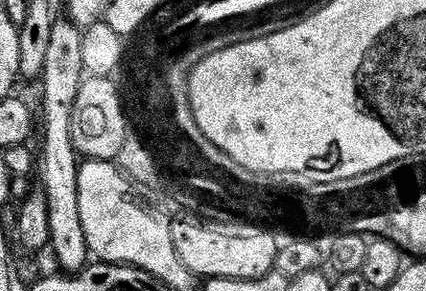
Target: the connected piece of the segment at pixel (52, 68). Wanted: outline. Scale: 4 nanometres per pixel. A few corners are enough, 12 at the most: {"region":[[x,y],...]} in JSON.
{"region":[[54,21],[44,68],[39,186],[50,252],[64,273],[90,259],[78,217],[72,110],[81,28]]}

